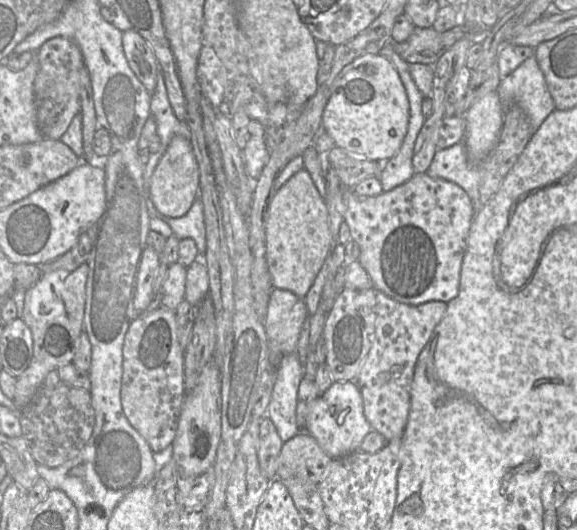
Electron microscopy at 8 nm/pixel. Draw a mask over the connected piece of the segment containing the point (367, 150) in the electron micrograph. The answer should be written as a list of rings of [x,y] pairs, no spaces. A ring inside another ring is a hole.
[[[366,54],[355,59],[344,68],[322,115],[324,131],[334,140],[335,145],[345,149],[357,158],[386,162],[400,149],[409,125],[409,100],[404,85],[395,67],[379,54]],[[371,65],[375,72],[368,74],[365,66]]]

